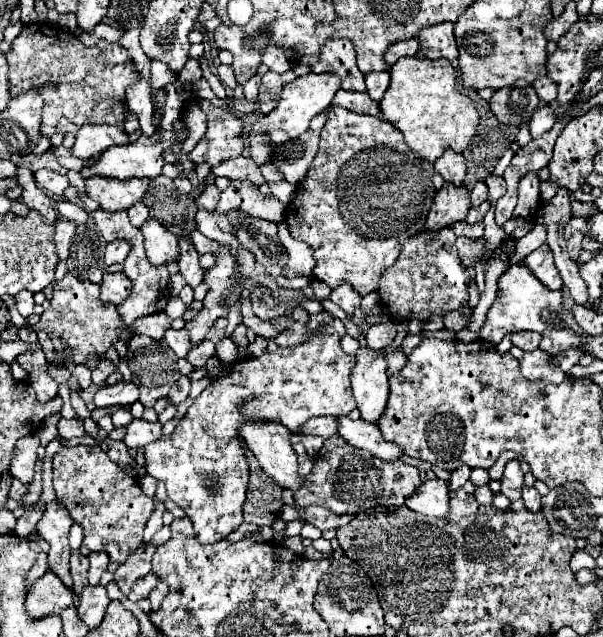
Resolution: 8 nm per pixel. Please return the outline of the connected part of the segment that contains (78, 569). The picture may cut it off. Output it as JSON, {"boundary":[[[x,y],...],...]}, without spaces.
{"boundary":[[[72,550],[70,554],[70,574],[72,574],[72,590],[78,596],[84,588],[84,584],[88,584],[86,580],[86,572],[88,572],[88,558],[80,554],[80,550]]]}

